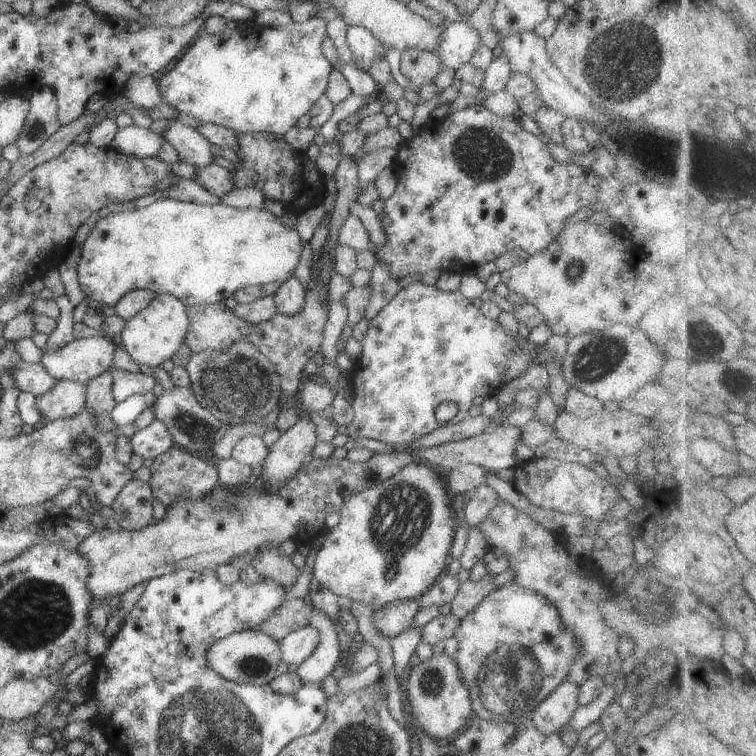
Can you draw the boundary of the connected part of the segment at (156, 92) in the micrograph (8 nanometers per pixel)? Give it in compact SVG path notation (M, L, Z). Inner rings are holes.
M132 75L125 82L121 94L141 109L152 108L163 101L156 78L152 75Z

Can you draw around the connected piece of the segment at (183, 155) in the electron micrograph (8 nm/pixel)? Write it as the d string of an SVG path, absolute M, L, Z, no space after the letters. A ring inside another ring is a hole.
M188 117L168 119L168 122L169 125L161 134L176 149L182 162L195 168L213 162L215 156L210 151L211 142L197 131Z

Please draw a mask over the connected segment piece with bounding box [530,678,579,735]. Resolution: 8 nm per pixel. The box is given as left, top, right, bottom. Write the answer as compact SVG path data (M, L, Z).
M568 678L551 692L530 714L539 733L551 735L558 732L572 718L578 708L579 686Z

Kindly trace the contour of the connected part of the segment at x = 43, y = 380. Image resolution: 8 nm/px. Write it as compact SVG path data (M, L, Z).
M22 361L8 366L9 373L14 377L16 386L22 392L32 392L36 397L51 391L59 379L51 377L45 366L40 363Z

